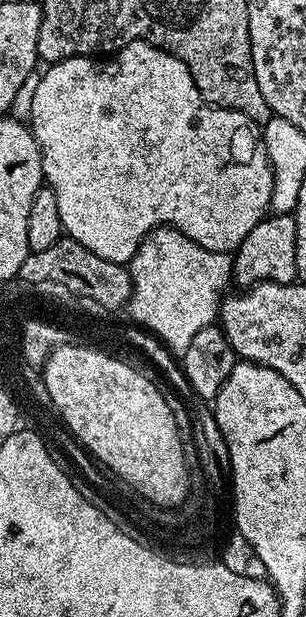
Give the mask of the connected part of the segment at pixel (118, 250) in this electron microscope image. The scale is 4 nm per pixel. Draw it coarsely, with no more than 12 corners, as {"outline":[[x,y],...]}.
{"outline":[[131,42],[51,63],[30,129],[64,234],[232,252],[261,123]]}

